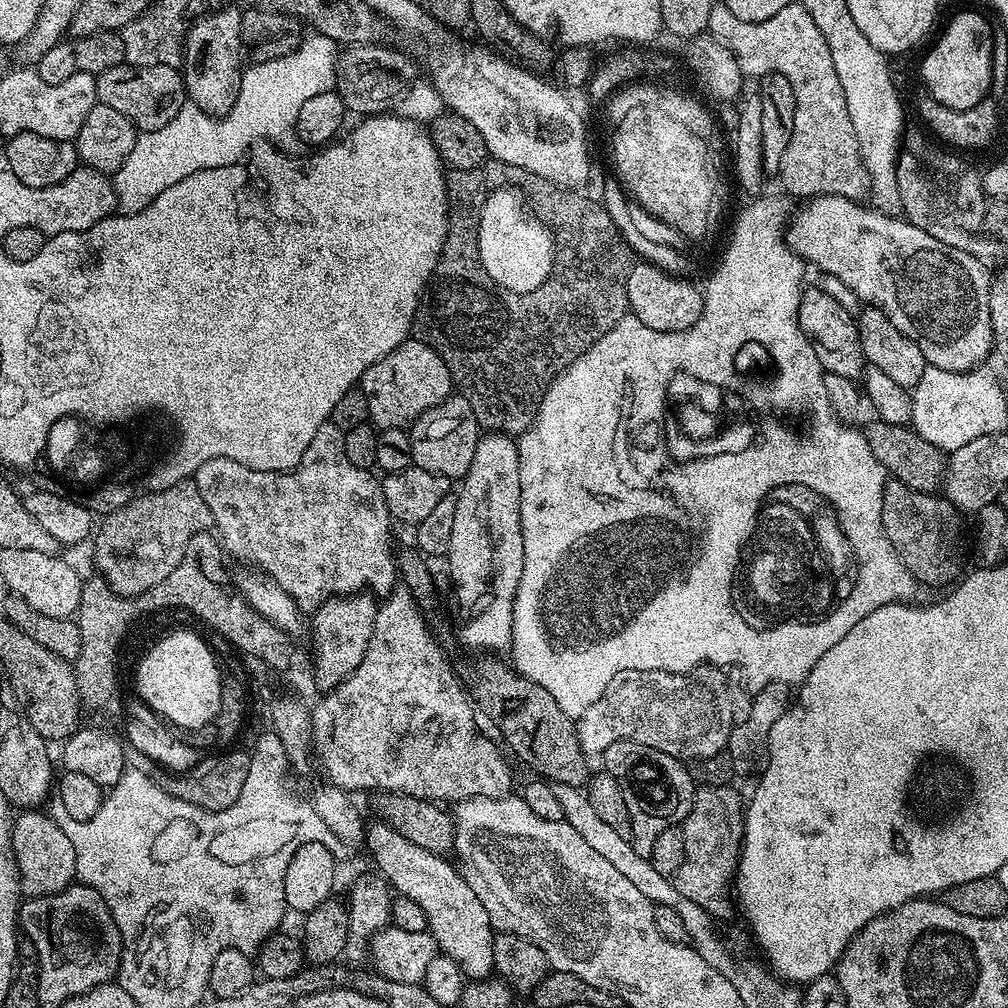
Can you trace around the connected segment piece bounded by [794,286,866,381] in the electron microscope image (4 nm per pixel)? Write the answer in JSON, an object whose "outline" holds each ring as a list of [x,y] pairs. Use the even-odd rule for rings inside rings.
{"outline":[[[819,286],[805,287],[800,296],[800,305],[795,305],[794,311],[798,316],[802,334],[814,346],[814,354],[818,354],[818,362],[825,372],[842,374],[842,378],[859,381],[864,375],[866,361],[862,350],[862,338],[858,334],[856,317],[850,315],[844,307],[830,294],[823,292]]]}

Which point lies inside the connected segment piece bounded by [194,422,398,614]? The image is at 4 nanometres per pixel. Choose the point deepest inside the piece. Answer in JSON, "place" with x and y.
{"place":[321,530]}

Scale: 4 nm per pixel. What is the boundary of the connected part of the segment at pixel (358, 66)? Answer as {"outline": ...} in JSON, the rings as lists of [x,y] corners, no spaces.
{"outline":[[[383,43],[353,44],[339,53],[334,91],[340,95],[349,113],[360,112],[361,117],[387,113],[391,109],[388,107],[413,87],[417,77],[411,58],[384,47]]]}

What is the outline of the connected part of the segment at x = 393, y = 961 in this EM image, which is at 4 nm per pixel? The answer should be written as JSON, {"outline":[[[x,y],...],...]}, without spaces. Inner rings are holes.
{"outline":[[[379,875],[360,876],[352,884],[352,893],[346,896],[348,906],[348,938],[349,941],[364,940],[384,928],[372,940],[372,964],[377,976],[384,976],[390,982],[406,982],[419,984],[423,981],[426,969],[438,954],[434,938],[426,932],[413,934],[410,930],[398,930],[389,926],[392,915],[393,893],[389,885]]]}

